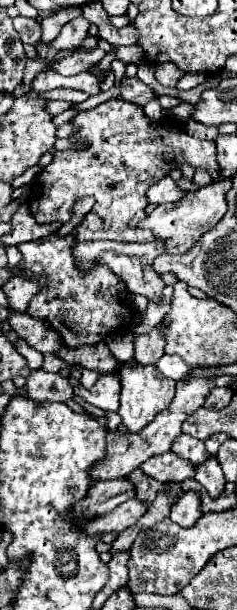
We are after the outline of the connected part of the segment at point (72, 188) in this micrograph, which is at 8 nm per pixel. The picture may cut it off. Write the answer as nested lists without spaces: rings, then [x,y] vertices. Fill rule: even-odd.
[[[106,101],[90,111],[80,111],[72,123],[80,127],[72,139],[86,137],[90,139],[90,147],[84,151],[56,151],[52,163],[40,171],[32,183],[28,209],[40,225],[54,221],[68,223],[76,199],[88,195],[96,197],[94,209],[86,215],[82,225],[72,231],[78,241],[150,241],[150,231],[136,229],[136,225],[146,217],[144,207],[149,204],[146,192],[154,181],[170,175],[174,169],[182,169],[184,163],[204,167],[214,179],[218,179],[212,141],[190,137],[180,127],[174,127],[170,117],[154,121],[144,115],[142,107],[134,107],[134,103]]]

